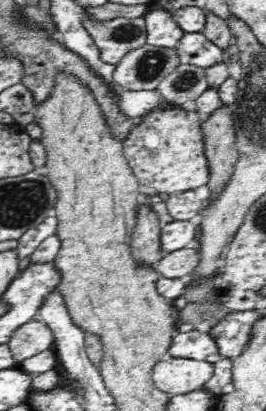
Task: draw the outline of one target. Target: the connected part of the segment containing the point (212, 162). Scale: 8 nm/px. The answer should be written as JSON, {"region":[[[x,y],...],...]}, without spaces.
{"region":[[[221,105],[201,123],[204,150],[209,166],[207,189],[210,191],[210,197],[213,195],[217,197],[219,193],[223,193],[223,187],[229,183],[233,167],[239,157],[232,110],[229,105]]]}

